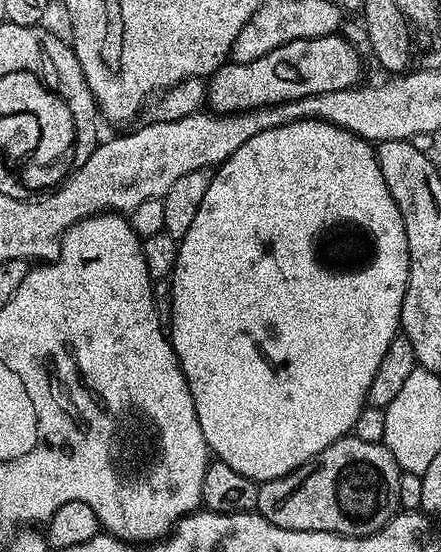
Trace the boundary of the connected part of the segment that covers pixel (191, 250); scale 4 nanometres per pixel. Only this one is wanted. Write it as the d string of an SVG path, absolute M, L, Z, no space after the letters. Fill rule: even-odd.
M297 120L284 126L276 126L272 130L264 130L264 134L256 134L256 138L248 138L248 142L244 142L244 146L240 146L240 150L236 150L224 163L217 165L210 177L208 191L204 193L204 202L200 202L200 206L196 210L196 222L192 222L192 226L188 226L188 234L184 234L178 240L178 257L174 263L172 273L174 297L168 309L168 315L170 315L170 320L168 316L170 344L174 348L184 378L188 382L188 390L192 394L196 418L200 422L200 430L204 434L211 453L217 459L223 460L228 466L232 466L232 470L240 470L240 474L244 474L256 482L261 482L288 475L289 472L296 470L302 464L307 464L316 454L320 454L320 450L324 450L332 442L336 442L347 435L353 429L357 416L367 406L368 386L372 386L372 378L376 378L376 366L380 366L388 346L392 346L394 337L399 335L402 303L404 302L404 290L408 286L409 269L410 255L408 254L408 236L404 230L404 218L384 182L384 174L380 174L378 157L371 141L362 140L358 136L354 136L348 129L337 128L335 124L329 124L323 120Z

